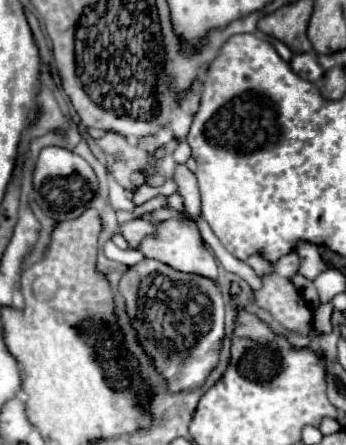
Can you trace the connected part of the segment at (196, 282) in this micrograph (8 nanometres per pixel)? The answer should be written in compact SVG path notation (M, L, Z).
M145 259L125 271L119 291L127 299L127 313L145 351L155 359L169 389L189 391L201 387L217 365L223 339L223 299L217 285L205 281L205 277L177 273L165 263Z

